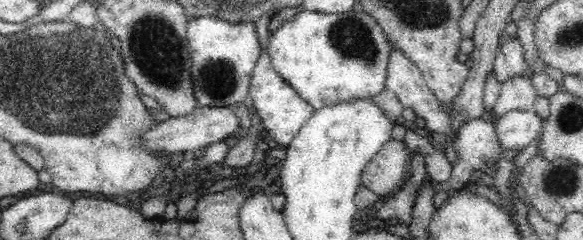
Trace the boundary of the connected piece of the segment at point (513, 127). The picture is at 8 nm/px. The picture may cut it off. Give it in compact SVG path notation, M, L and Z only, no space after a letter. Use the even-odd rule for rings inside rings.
M513 110L498 117L494 129L503 152L510 156L527 148L542 132L542 122L535 111L529 110Z

